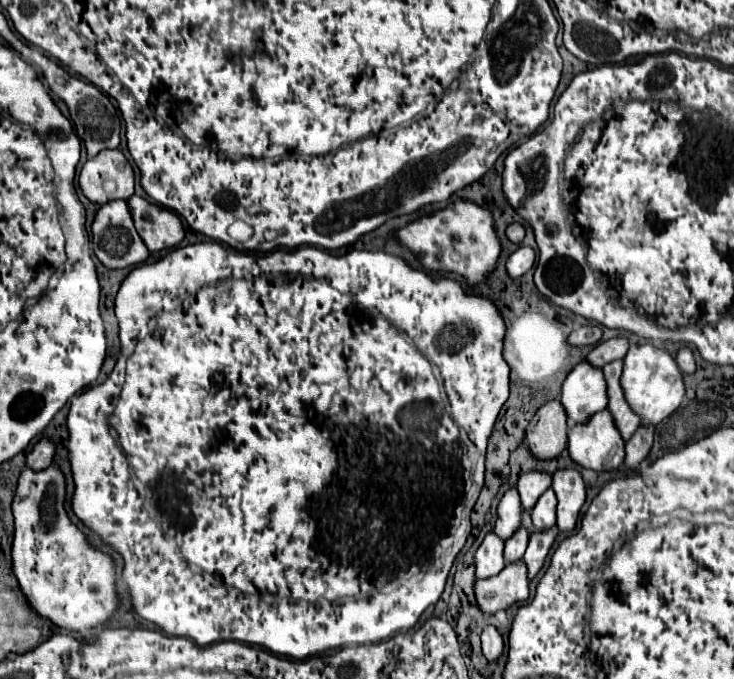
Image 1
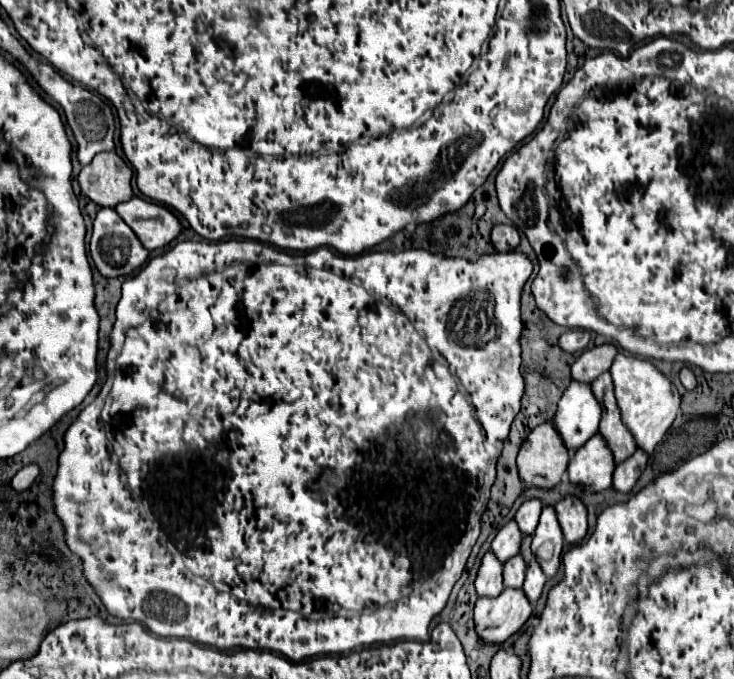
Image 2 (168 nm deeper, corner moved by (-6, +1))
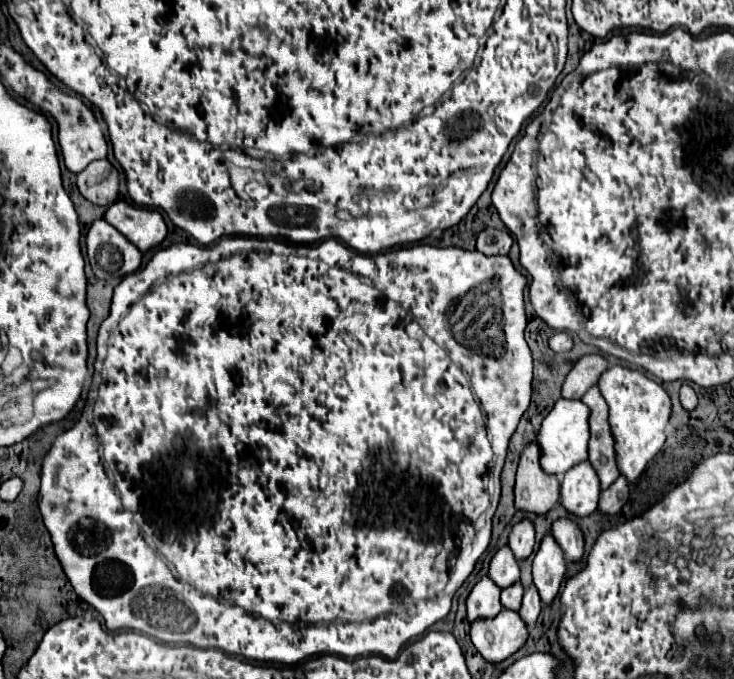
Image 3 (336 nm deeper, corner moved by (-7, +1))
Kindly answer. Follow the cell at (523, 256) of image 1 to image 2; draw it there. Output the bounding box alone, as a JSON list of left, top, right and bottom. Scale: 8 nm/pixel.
[52,240,534,662]

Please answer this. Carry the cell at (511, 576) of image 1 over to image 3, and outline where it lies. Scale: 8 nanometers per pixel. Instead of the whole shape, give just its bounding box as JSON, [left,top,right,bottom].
[471,608,527,662]

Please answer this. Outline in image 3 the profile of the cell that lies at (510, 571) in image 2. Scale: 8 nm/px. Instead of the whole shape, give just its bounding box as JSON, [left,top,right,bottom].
[501,582,523,610]

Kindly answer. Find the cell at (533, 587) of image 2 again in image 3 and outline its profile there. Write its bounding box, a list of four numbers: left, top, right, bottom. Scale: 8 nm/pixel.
[519,586,541,626]

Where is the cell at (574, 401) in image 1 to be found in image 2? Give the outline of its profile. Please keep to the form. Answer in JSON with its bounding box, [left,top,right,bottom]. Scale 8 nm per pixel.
[552,382,600,454]

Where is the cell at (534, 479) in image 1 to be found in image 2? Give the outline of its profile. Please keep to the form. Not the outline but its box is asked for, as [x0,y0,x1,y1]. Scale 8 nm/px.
[514,498,542,534]

